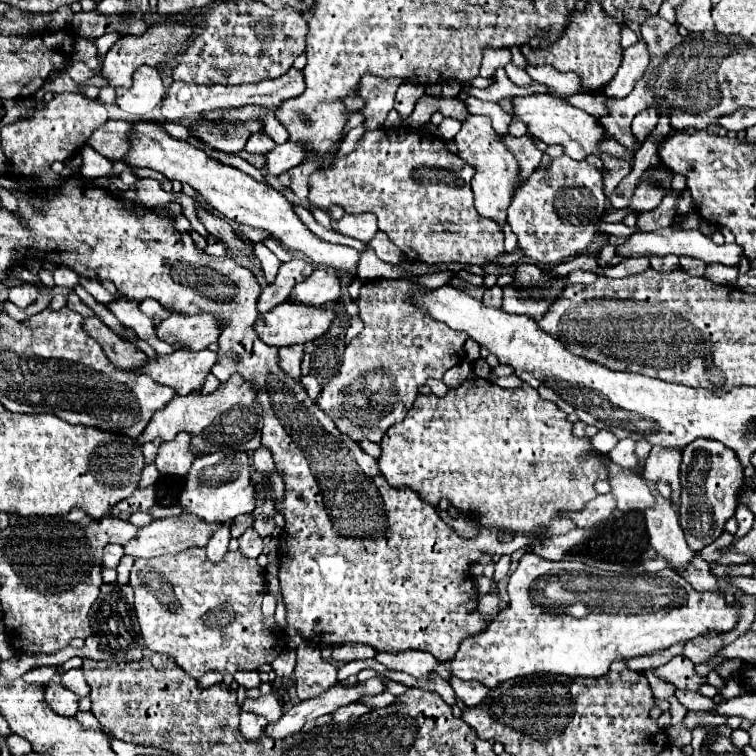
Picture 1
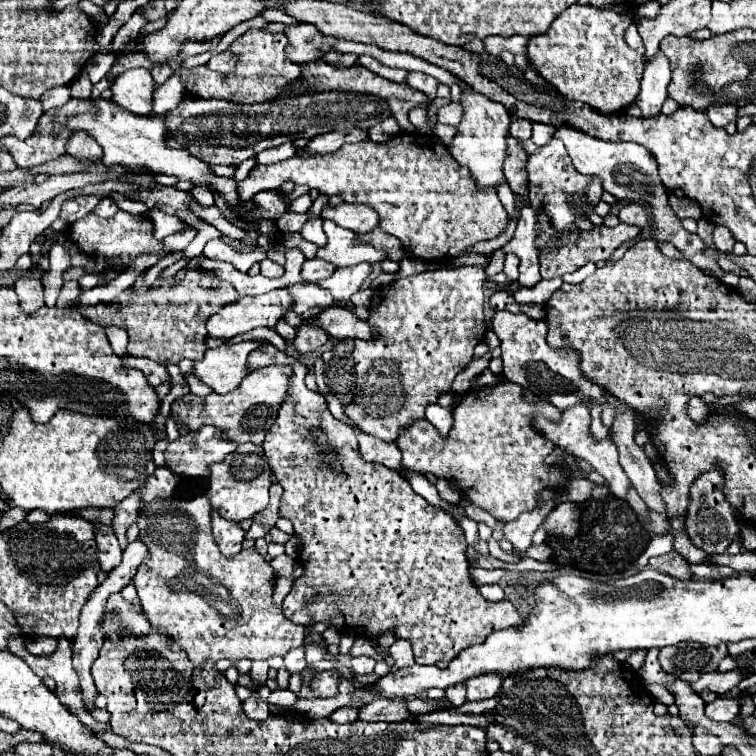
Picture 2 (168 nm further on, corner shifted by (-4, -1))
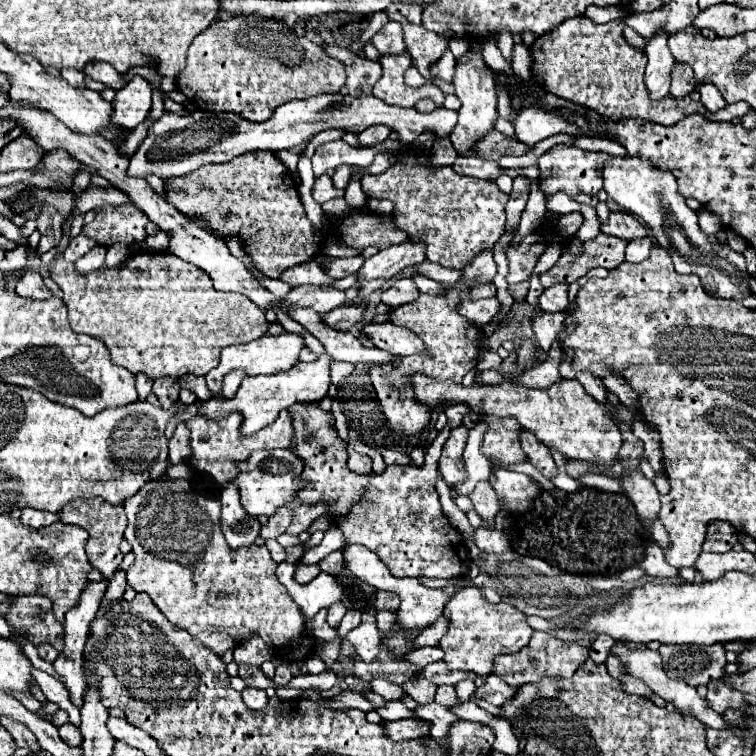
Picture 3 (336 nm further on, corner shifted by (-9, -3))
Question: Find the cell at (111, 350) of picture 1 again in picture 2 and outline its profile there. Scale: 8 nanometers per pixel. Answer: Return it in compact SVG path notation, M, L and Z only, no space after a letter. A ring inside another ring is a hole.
M126 356L122 358L126 366L130 368L136 368L136 370L142 370L146 374L146 380L152 384L152 386L160 386L162 382L170 382L170 374L166 370L166 366L150 360L150 358L132 358L132 356Z

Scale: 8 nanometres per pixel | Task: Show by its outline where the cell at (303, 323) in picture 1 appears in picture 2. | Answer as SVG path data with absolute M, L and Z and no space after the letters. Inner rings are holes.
M330 306L324 312L320 312L314 320L308 320L308 322L316 322L332 338L360 338L360 340L378 338L376 328L372 328L368 322L360 320L354 312L342 306Z

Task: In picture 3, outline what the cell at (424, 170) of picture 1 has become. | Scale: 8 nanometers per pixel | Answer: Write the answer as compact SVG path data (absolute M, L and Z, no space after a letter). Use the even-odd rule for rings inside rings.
M393 164L383 174L365 174L361 176L361 188L367 198L377 200L391 200L395 204L395 210L391 218L395 220L397 228L407 232L411 242L423 242L425 244L425 256L429 262L437 262L445 268L463 268L475 252L481 252L483 248L493 248L495 242L503 234L503 222L505 222L505 204L509 200L507 194L503 194L495 182L479 180L473 176L461 176L451 166L407 166L407 164Z

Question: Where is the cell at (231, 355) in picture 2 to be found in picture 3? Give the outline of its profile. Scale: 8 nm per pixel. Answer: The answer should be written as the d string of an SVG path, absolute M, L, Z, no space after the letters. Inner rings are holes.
M285 332L285 334L277 334L277 336L261 336L253 342L247 342L247 344L235 344L235 346L227 346L223 348L221 352L221 362L217 368L213 368L209 374L207 374L207 386L209 390L219 396L221 394L221 386L223 386L223 378L227 372L231 370L245 370L247 376L259 376L259 374L275 374L275 372L281 372L281 370L287 370L291 368L297 360L299 360L299 350L301 346L305 346L303 338L299 334L291 334L291 332Z

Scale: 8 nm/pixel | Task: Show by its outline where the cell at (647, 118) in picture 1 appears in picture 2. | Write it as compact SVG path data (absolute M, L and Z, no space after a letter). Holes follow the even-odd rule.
M658 50L658 54L654 54L654 58L650 58L644 64L642 90L636 100L636 104L642 108L642 114L646 118L660 114L660 108L668 96L668 92L666 92L668 84L670 84L670 62Z

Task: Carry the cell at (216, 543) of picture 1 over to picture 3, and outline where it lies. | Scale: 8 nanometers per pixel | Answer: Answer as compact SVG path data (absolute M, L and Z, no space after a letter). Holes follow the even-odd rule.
M229 486L221 494L221 530L231 548L251 546L259 536L261 524L255 516L247 516L247 512L239 504L239 490Z

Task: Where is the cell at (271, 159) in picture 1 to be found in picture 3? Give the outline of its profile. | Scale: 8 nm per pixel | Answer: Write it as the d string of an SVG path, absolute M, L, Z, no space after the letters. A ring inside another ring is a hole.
M371 126L365 132L357 134L357 140L361 146L371 146L371 144L381 144L389 134L391 134L391 130L383 128L383 126Z

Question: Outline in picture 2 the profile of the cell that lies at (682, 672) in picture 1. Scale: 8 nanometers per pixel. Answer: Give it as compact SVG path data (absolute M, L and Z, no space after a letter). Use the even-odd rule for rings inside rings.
M734 668L730 672L708 672L708 674L702 674L702 678L694 684L690 684L696 692L702 692L704 688L712 690L714 694L722 696L726 692L730 692L732 688L736 688L742 680L742 670L740 668Z

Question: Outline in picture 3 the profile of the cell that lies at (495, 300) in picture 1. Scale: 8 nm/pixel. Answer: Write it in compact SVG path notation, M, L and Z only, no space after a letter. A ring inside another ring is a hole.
M541 312L531 318L531 326L541 350L547 352L551 348L551 340L559 334L559 328L563 328L563 312Z

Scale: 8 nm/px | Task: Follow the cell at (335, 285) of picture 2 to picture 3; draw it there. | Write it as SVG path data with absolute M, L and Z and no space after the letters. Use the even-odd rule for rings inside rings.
M407 240L405 244L385 248L385 250L377 252L375 256L365 260L361 270L357 272L357 284L355 286L361 288L361 286L365 286L365 282L375 280L375 278L387 280L387 278L395 276L399 270L403 270L407 266L415 266L423 260L425 260L423 244L415 244L411 240Z

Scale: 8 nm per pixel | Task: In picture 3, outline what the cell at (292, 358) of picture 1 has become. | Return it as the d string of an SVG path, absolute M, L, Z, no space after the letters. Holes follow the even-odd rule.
M345 304L345 306L339 306L327 314L323 314L323 322L335 330L351 330L351 326L355 322L359 322L363 318L363 310L365 306L351 306L351 304Z

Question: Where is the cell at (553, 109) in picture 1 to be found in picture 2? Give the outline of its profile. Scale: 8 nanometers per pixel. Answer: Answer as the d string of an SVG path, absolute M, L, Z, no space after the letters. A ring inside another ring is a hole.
M558 128L554 138L564 142L566 150L570 154L570 160L574 162L574 168L580 174L600 176L604 180L604 190L610 192L616 200L628 200L628 202L636 202L642 206L650 206L650 222L652 222L652 238L654 240L672 242L672 246L676 250L680 250L686 260L690 260L702 272L722 280L722 268L718 266L718 262L714 258L706 258L706 254L702 254L704 242L700 240L700 236L686 232L680 224L680 218L670 208L668 190L664 188L662 180L658 178L658 162L650 154L650 150L646 150L634 142L608 142L608 140L590 138L588 134L574 130L574 128Z

